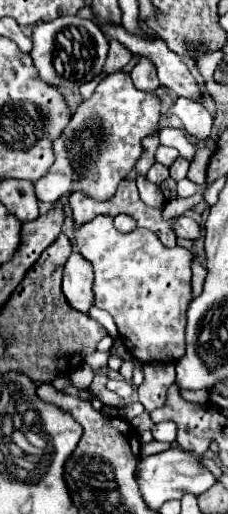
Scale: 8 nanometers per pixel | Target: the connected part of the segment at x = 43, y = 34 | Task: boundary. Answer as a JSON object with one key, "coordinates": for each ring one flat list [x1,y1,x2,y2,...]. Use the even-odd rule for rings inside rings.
{"coordinates":[[61,16,51,22,41,22,33,28,33,64,39,70,39,76,43,82,55,86,55,88,79,88,81,84,97,78,103,72,103,64,109,52,109,40,99,30,99,26,93,20,83,20,81,16]]}

